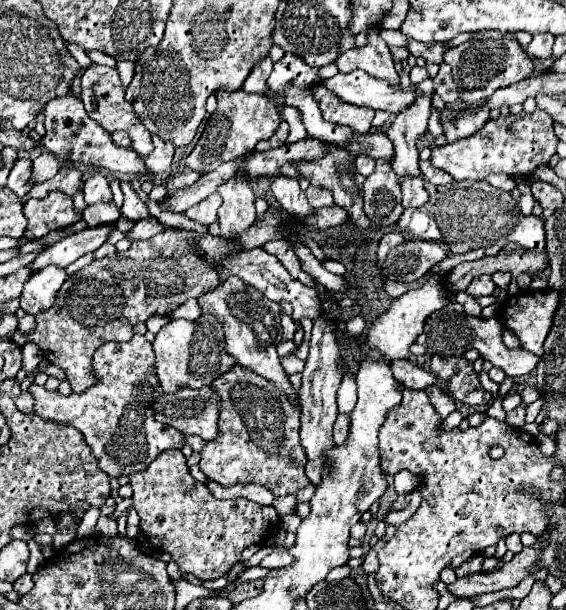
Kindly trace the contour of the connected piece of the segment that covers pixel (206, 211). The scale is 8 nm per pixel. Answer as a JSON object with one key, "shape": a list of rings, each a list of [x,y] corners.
{"shape":[[[212,193],[212,195],[206,197],[204,201],[200,201],[198,205],[190,207],[184,215],[186,215],[188,219],[192,219],[192,221],[196,221],[196,223],[208,227],[208,225],[212,225],[212,223],[218,221],[218,207],[220,207],[220,203],[222,203],[220,195],[218,195],[218,193]]]}

